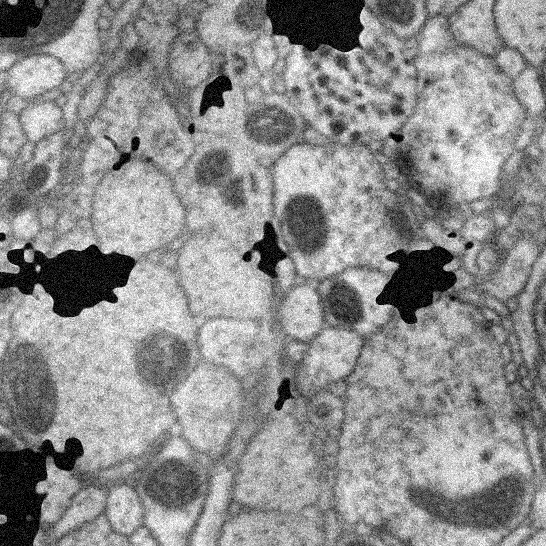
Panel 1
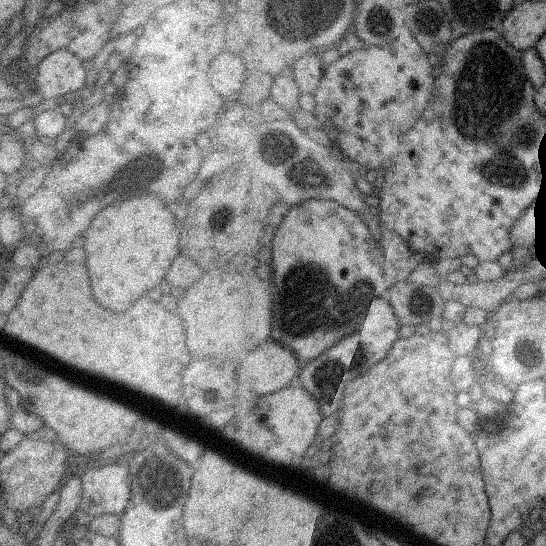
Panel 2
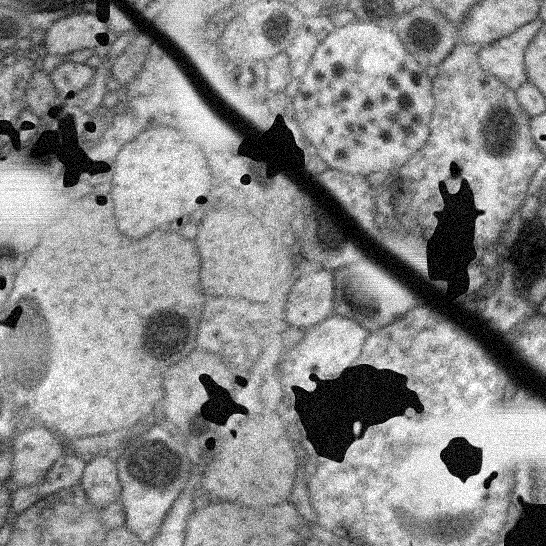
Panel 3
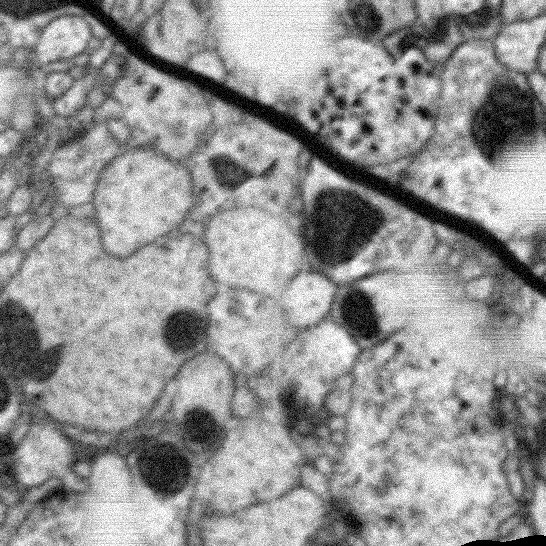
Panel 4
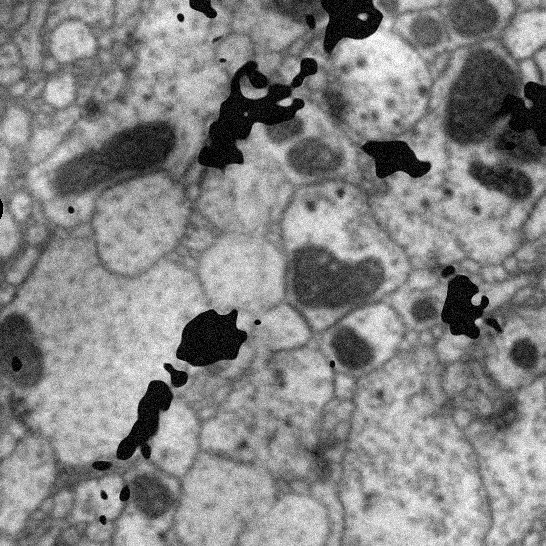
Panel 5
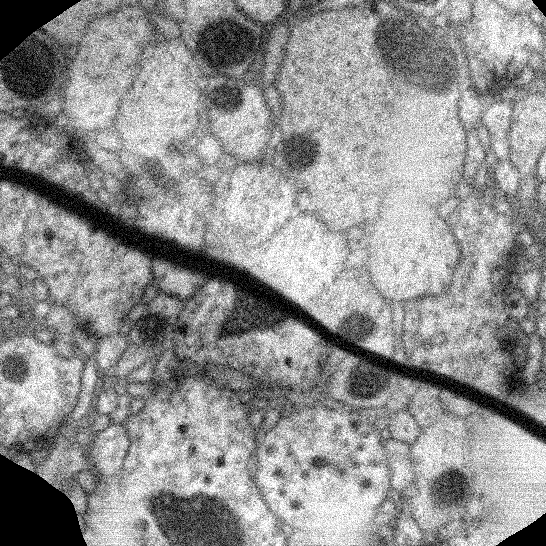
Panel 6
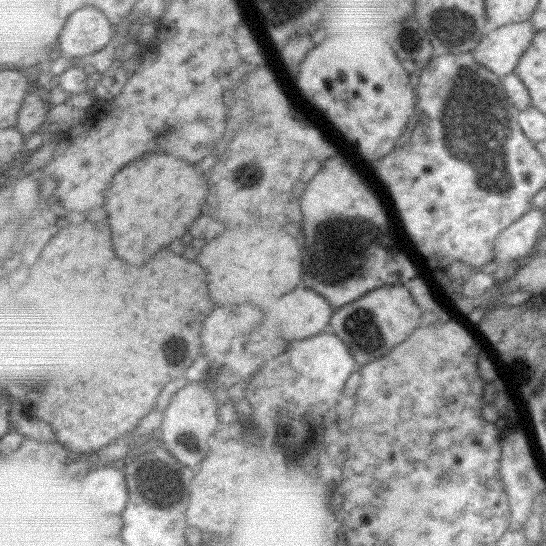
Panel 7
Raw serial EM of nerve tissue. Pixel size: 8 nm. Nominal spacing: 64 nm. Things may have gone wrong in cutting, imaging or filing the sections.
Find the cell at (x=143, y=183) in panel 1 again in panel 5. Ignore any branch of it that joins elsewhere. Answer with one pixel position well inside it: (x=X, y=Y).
(x=136, y=222)

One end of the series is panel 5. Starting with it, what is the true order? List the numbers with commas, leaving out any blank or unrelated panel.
5, 2, 7, 6, 4, 3, 1

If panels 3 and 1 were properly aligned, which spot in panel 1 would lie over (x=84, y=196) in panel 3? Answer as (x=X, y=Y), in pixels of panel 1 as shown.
(x=67, y=235)

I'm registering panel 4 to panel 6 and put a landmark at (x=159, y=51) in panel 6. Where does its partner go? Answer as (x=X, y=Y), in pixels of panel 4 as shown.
(x=218, y=510)

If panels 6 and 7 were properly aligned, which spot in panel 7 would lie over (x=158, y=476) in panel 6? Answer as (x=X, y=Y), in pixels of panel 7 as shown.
(x=485, y=198)

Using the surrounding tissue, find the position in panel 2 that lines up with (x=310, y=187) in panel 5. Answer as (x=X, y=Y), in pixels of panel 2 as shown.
(x=303, y=211)

